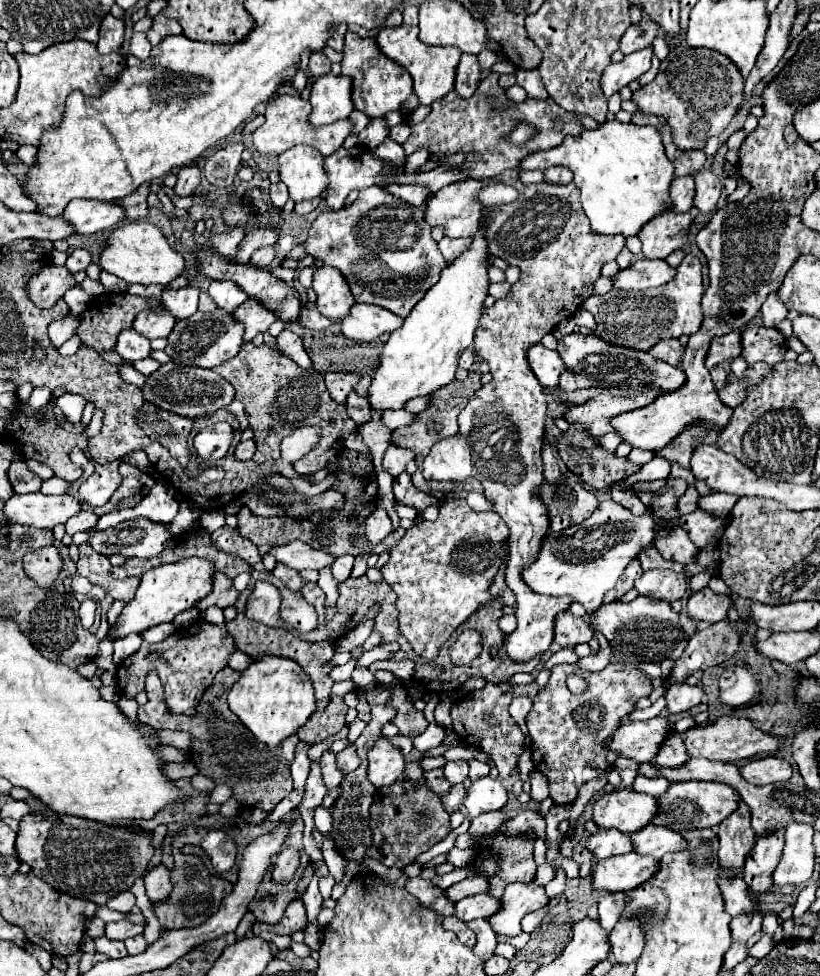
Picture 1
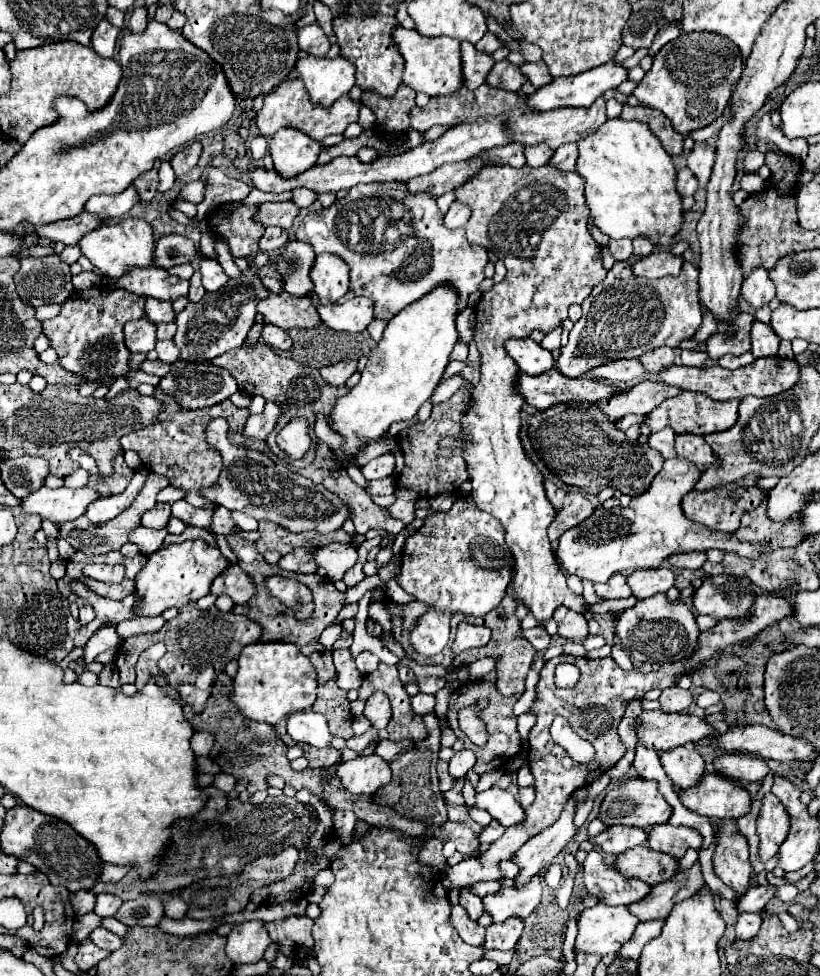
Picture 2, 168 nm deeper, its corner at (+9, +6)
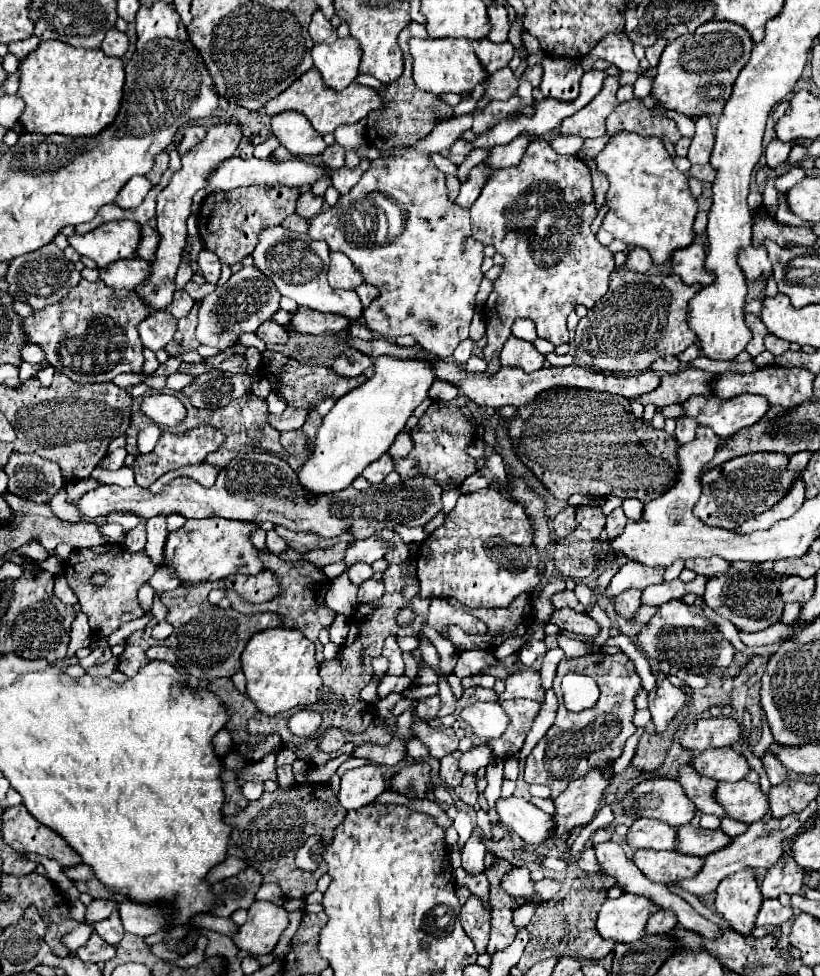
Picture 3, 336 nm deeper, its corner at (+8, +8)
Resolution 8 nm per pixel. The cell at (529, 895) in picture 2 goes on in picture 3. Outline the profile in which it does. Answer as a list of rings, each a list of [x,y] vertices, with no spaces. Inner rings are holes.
[[[544,878],[535,882],[535,892],[537,897],[525,899],[525,902],[535,902],[540,904],[543,901],[552,899],[559,892],[561,885],[554,879]]]

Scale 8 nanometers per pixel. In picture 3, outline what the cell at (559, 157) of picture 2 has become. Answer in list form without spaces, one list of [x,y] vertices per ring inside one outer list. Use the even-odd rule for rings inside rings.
[[[607,134],[601,136],[601,138],[585,140],[585,144],[583,144],[579,156],[581,156],[581,158],[595,158],[595,156],[597,156],[605,146],[607,146],[607,142],[609,142],[609,136],[607,136]]]

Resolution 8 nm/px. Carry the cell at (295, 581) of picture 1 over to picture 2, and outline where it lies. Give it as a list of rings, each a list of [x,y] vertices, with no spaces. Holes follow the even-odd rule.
[[[312,546],[306,548],[294,548],[292,552],[288,552],[286,556],[280,558],[278,568],[284,572],[296,572],[296,574],[312,574],[316,572],[316,564],[312,562],[310,554],[312,554]]]

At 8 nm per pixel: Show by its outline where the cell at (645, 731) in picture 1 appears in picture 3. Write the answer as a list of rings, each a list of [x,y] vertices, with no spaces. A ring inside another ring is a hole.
[[[699,718],[681,736],[681,744],[695,754],[707,748],[733,746],[741,738],[743,730],[733,718]]]

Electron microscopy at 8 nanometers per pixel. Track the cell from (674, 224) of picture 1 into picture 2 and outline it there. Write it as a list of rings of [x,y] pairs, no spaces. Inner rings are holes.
[[[636,236],[634,238],[634,256],[648,256],[654,250],[652,240],[648,240],[648,236]]]

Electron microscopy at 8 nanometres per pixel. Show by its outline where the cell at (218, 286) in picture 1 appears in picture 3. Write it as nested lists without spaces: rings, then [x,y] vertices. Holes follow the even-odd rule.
[[[201,250],[197,254],[197,266],[199,266],[199,272],[205,276],[207,282],[217,284],[219,276],[221,276],[221,262],[219,262],[217,254],[213,254],[209,250]]]

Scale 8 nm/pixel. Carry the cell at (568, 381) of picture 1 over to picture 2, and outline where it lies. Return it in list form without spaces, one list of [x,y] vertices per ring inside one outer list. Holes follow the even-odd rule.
[[[616,262],[612,270],[606,274],[606,278],[594,288],[594,292],[590,292],[588,300],[582,302],[582,318],[570,330],[568,344],[560,348],[556,368],[558,372],[562,372],[562,376],[580,378],[588,368],[604,364],[608,360],[638,358],[646,350],[652,350],[662,344],[676,348],[678,342],[690,338],[700,324],[702,324],[702,312],[700,312],[700,302],[698,302],[698,268],[696,266],[692,266],[690,262],[684,262],[680,276],[644,280],[644,278],[636,278],[628,270],[627,262]]]

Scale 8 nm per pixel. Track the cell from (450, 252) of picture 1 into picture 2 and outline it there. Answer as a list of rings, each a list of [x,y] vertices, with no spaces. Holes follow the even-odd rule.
[[[452,202],[448,214],[444,216],[444,226],[450,228],[450,230],[456,230],[456,228],[466,228],[470,220],[470,208],[466,204],[460,204],[460,202]]]

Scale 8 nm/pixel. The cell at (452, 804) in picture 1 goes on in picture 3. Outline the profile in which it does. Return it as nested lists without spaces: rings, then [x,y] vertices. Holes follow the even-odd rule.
[[[465,774],[463,782],[453,790],[453,794],[455,794],[457,798],[461,798],[465,804],[475,806],[475,804],[477,804],[477,796],[479,796],[479,792],[477,792],[477,788],[475,788],[475,782],[477,782],[475,774]]]

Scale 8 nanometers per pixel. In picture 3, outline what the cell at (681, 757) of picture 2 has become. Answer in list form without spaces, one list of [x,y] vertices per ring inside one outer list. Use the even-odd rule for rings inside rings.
[[[683,766],[677,780],[681,782],[681,786],[687,792],[687,796],[695,802],[695,806],[703,814],[713,814],[713,816],[719,816],[719,818],[727,816],[723,806],[713,798],[713,790],[717,788],[715,780],[697,774],[691,766]]]

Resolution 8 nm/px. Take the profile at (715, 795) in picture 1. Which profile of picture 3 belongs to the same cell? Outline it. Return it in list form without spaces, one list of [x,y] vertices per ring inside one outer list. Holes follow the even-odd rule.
[[[739,780],[739,782],[719,782],[715,790],[717,802],[727,810],[727,816],[745,824],[761,820],[769,812],[767,794],[761,792],[757,782]]]

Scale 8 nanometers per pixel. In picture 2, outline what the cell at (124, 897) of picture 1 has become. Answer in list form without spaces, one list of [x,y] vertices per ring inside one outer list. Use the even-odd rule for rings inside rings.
[[[102,892],[102,894],[96,894],[96,908],[94,908],[94,912],[98,916],[114,916],[114,912],[120,908],[120,904],[122,904],[120,896]]]

